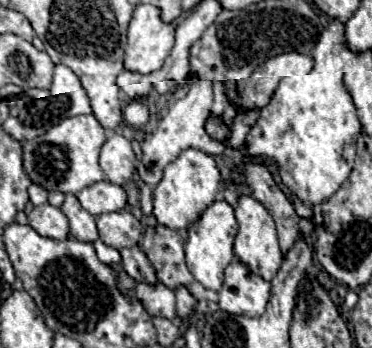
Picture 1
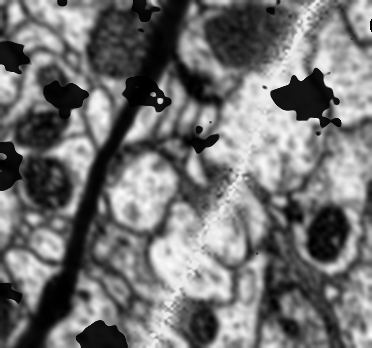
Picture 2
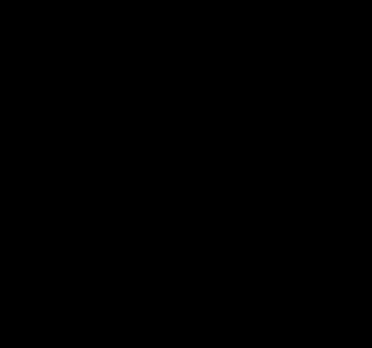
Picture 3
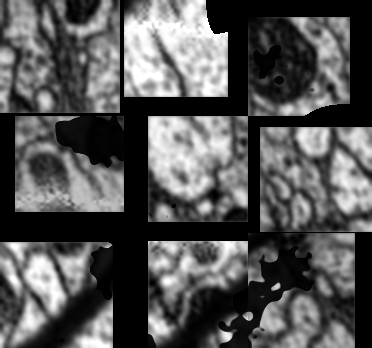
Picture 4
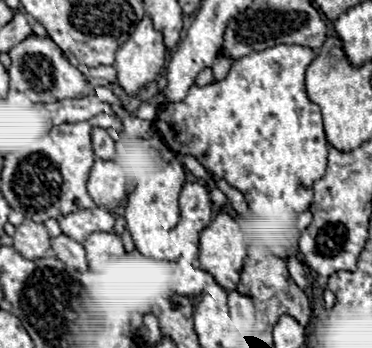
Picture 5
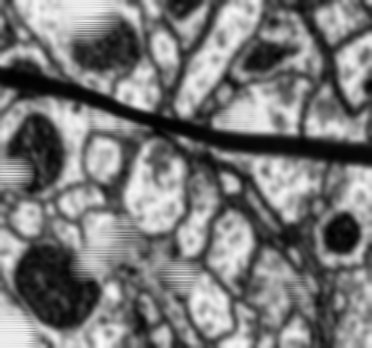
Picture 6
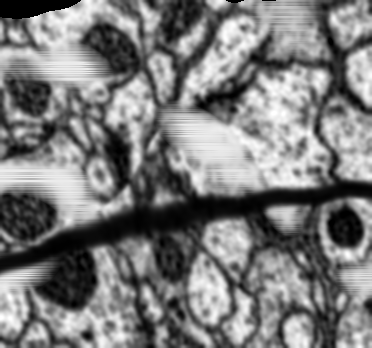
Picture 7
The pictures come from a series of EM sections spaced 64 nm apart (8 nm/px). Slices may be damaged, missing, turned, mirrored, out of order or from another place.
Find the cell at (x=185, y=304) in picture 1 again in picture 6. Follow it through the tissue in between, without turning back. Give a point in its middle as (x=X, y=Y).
(x=162, y=337)

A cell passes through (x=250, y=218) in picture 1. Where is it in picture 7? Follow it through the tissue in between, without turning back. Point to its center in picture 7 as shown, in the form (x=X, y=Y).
(x=230, y=240)

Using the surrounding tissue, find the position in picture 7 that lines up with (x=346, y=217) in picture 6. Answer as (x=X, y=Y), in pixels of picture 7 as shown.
(x=347, y=207)

